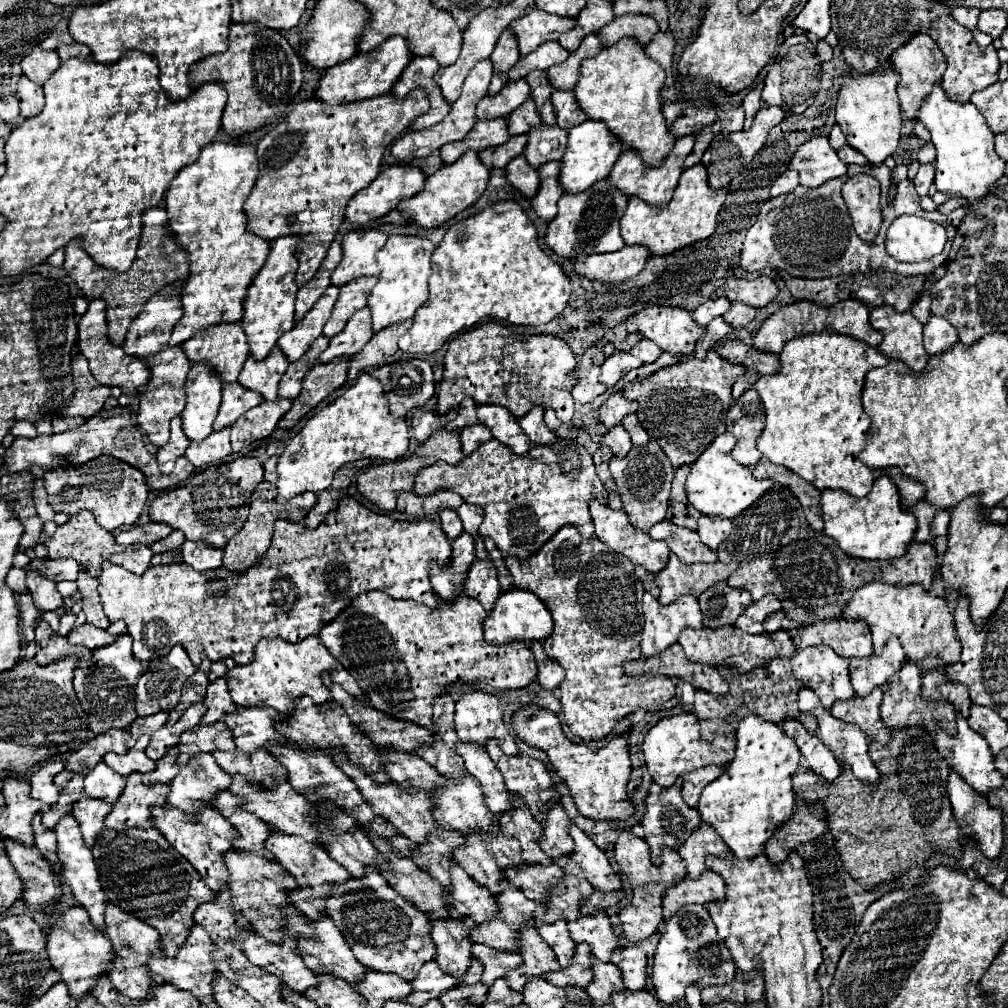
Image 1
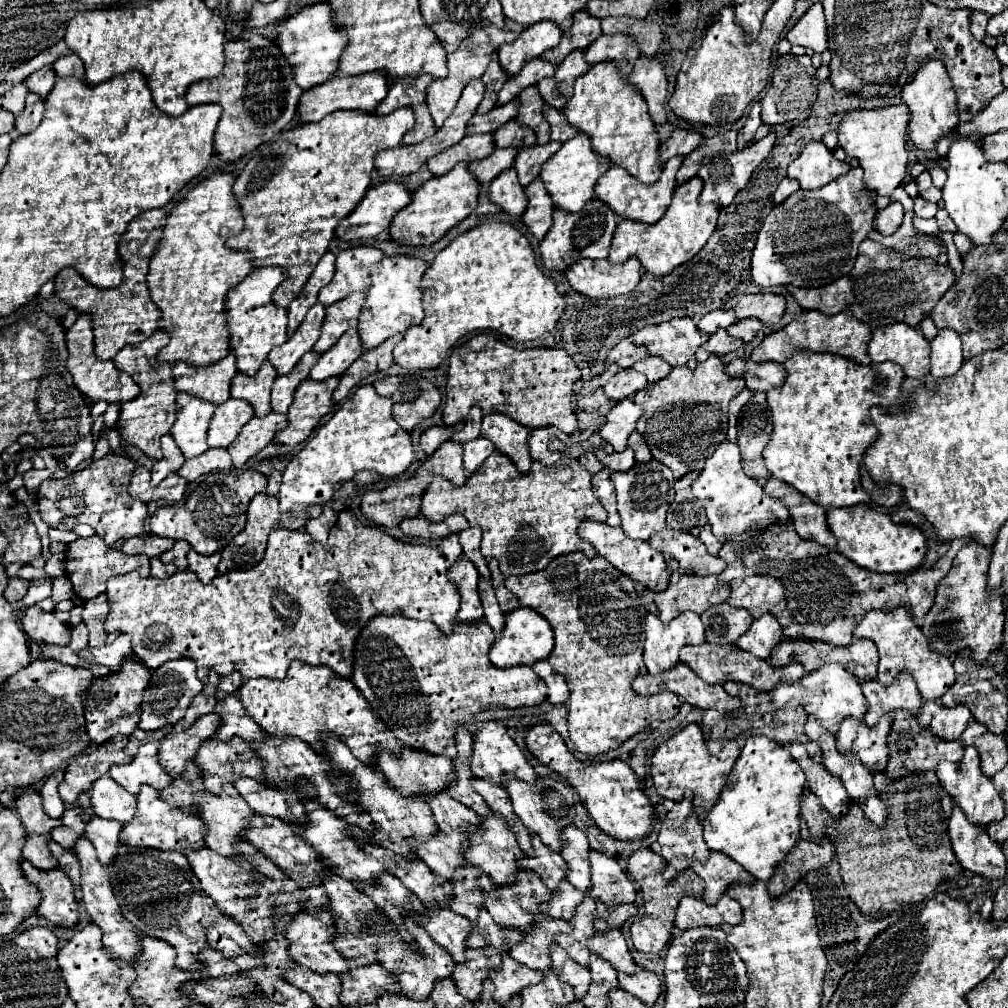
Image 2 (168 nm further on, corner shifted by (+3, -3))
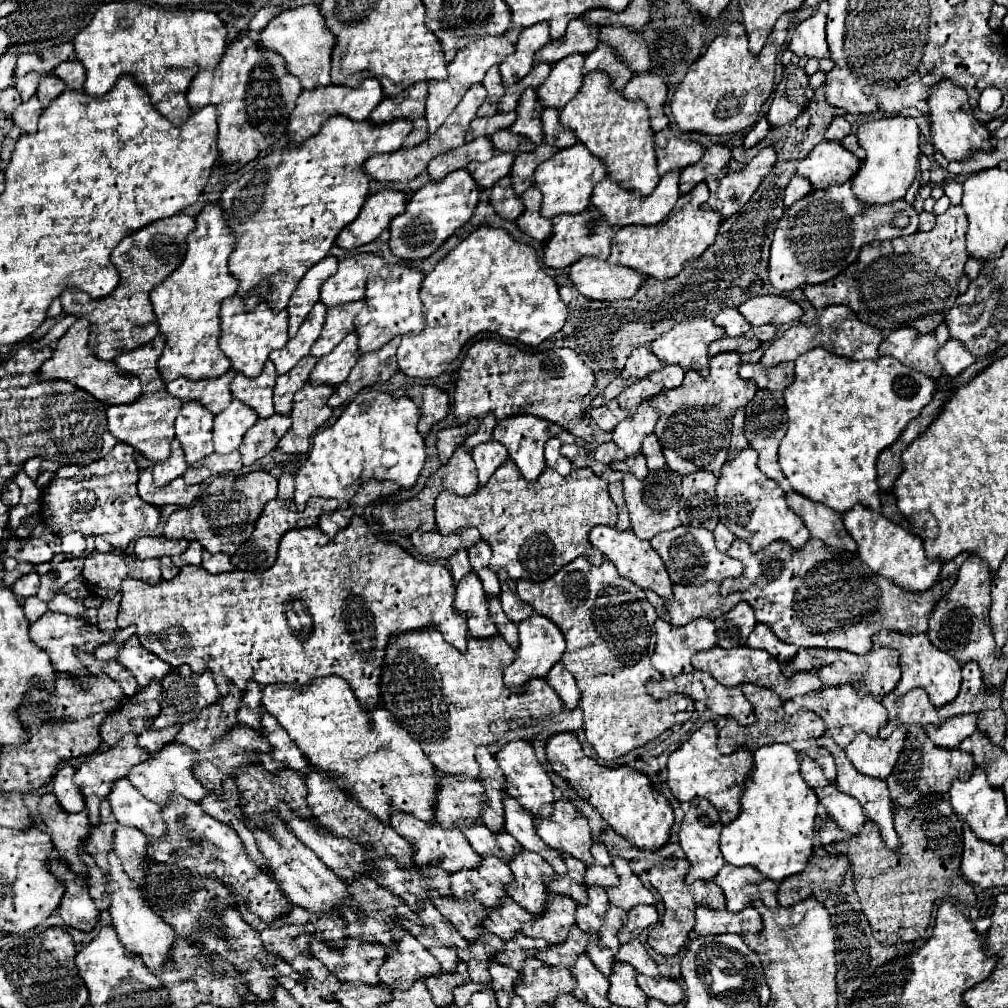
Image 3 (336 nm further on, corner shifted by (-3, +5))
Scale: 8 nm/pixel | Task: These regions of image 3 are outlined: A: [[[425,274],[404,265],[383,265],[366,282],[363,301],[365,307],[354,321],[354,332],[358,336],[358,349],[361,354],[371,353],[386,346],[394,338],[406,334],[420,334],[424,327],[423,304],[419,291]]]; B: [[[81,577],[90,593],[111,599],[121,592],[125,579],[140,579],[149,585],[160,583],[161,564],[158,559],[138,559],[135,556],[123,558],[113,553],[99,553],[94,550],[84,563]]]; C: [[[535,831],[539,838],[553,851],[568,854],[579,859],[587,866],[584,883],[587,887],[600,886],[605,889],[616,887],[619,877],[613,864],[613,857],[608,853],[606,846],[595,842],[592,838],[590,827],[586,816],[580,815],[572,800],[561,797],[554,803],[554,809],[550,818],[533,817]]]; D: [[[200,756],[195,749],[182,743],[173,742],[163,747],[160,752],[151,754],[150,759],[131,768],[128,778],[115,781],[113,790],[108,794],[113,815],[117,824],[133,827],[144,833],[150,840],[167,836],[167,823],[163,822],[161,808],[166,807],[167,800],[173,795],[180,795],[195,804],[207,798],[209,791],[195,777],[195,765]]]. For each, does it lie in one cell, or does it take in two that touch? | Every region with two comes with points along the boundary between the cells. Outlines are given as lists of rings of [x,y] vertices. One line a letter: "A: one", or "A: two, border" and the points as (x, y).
A: one
B: one
C: two, border (594, 841), (589, 848), (592, 862), (587, 866)
D: two, border (128, 778), (129, 782), (144, 797), (155, 802), (160, 808)

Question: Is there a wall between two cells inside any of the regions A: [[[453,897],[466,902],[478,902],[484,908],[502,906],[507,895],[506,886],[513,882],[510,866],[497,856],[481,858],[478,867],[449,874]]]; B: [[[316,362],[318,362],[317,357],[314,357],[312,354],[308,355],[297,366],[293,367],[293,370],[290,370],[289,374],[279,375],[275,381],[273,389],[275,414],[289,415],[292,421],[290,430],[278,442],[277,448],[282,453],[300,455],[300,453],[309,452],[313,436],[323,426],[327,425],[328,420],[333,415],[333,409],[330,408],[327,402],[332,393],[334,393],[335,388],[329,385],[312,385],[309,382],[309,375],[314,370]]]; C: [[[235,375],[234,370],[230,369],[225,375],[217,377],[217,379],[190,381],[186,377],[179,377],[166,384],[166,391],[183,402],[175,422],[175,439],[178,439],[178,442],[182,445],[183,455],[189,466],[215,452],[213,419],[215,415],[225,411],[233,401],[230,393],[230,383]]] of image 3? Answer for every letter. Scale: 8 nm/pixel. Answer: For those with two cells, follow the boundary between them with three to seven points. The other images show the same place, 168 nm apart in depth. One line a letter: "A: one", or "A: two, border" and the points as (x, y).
A: one
B: two, border (308, 382), (293, 395), (290, 415)
C: two, border (183, 403), (188, 401), (199, 402), (214, 415)

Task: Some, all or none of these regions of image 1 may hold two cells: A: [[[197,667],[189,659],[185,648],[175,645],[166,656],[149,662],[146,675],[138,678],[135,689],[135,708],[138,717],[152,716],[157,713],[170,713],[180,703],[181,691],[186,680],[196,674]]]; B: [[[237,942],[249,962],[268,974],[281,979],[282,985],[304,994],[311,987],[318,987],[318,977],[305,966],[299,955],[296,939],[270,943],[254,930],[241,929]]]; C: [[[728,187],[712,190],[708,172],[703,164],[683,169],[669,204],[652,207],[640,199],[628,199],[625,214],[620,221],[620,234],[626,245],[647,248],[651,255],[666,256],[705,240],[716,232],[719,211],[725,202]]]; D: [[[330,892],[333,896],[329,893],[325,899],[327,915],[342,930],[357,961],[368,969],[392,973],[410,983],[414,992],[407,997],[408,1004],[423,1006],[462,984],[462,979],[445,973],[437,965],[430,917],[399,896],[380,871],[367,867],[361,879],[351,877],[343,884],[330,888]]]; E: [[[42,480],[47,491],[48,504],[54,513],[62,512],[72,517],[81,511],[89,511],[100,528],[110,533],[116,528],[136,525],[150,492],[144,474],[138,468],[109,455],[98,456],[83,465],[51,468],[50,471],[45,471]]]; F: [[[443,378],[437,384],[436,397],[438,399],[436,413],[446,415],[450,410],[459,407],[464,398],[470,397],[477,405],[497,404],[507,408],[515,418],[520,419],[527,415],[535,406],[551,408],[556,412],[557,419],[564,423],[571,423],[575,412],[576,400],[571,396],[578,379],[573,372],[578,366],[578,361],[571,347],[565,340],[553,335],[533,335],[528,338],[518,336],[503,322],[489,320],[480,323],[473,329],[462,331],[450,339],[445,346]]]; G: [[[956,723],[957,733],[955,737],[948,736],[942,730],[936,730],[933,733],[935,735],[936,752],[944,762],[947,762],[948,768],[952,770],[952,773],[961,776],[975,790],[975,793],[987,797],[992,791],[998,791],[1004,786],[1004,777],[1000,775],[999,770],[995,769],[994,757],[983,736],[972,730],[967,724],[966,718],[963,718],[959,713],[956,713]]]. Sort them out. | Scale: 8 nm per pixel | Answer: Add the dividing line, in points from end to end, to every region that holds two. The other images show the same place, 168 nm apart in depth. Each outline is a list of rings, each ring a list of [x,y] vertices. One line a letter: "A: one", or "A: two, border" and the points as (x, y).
A: one
B: one
C: one
D: two, border (435, 960), (427, 961), (410, 983)
E: one
F: one
G: one

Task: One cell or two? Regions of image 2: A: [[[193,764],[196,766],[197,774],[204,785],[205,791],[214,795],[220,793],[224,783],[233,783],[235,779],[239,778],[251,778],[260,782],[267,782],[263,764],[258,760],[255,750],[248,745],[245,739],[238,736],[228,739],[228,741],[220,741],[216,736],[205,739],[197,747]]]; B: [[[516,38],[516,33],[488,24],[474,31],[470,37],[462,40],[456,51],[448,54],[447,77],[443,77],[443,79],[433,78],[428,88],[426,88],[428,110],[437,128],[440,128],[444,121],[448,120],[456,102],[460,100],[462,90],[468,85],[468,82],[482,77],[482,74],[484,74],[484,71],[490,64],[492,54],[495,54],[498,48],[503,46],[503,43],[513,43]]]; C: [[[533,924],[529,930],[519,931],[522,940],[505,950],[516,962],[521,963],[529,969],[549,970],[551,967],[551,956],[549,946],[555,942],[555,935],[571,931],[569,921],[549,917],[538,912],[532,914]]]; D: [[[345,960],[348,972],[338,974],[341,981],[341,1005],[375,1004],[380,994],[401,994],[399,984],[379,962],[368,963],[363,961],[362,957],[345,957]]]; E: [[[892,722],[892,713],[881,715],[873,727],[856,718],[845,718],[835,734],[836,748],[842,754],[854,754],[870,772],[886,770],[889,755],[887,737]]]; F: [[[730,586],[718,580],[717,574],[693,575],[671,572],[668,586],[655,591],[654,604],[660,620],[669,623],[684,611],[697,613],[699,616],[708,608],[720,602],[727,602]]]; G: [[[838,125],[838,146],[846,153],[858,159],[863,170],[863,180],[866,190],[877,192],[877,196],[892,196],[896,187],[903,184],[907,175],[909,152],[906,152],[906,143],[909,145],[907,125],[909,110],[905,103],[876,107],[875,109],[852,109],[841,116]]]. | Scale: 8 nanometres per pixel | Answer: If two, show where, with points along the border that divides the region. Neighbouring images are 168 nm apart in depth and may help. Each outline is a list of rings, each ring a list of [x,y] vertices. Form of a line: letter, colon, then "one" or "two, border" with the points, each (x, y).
A: one
B: one
C: one
D: one
E: one
F: one
G: one

